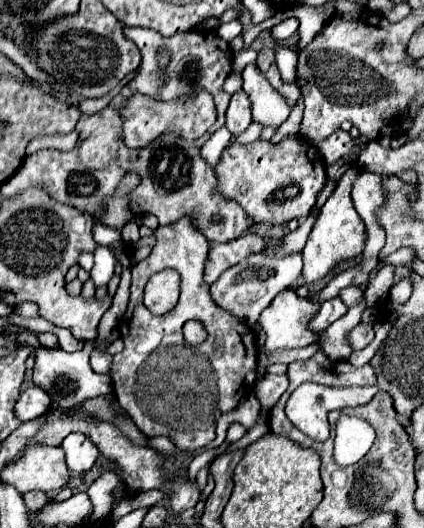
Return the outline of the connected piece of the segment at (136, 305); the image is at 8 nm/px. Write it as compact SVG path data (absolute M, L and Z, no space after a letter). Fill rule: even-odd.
M188 217L180 219L174 225L156 229L156 245L150 257L146 257L144 261L132 267L130 303L124 313L124 319L128 323L128 329L126 329L128 335L122 337L124 351L112 357L112 365L108 371L114 385L114 393L120 405L128 409L134 423L146 435L170 435L170 439L182 451L194 451L208 445L216 437L216 421L220 419L220 415L234 411L236 405L254 391L254 383L256 383L256 355L258 355L256 335L244 323L234 319L228 311L222 311L212 301L208 285L202 281L208 247L210 247L208 239L196 227L192 227L192 221ZM162 269L176 269L182 275L180 301L170 313L156 317L144 307L142 293L152 271L162 271ZM186 321L200 321L208 335L206 341L198 345L186 343L182 337L182 327Z

